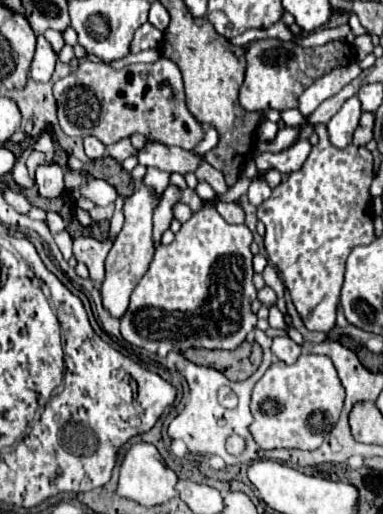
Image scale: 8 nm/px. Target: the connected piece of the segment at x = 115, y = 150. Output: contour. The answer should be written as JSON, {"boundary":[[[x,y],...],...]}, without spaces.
{"boundary":[[[121,139],[121,141],[117,141],[117,143],[111,143],[111,145],[107,147],[107,151],[109,151],[109,155],[111,155],[115,161],[119,161],[119,163],[123,163],[129,155],[137,155],[137,149],[133,149],[133,145],[131,145],[129,139]]]}

